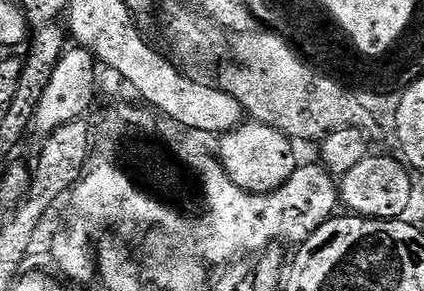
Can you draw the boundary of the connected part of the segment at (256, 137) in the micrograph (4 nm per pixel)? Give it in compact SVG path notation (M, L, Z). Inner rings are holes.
M244 121L232 131L218 136L217 143L217 158L225 173L229 173L233 185L245 189L250 195L264 195L276 191L285 181L289 181L297 166L296 144L264 123Z

